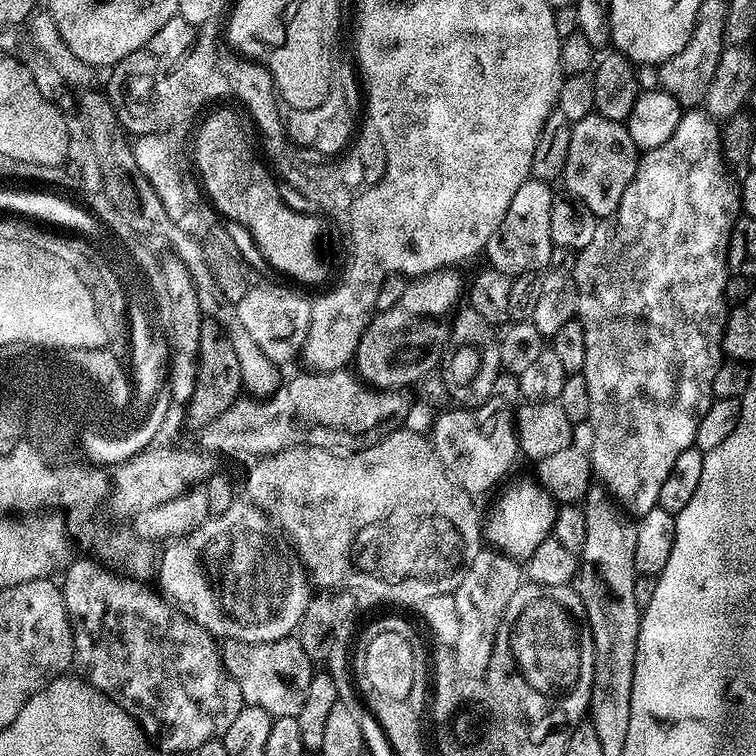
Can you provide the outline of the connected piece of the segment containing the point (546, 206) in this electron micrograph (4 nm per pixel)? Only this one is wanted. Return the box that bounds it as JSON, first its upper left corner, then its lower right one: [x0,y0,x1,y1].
[486,178,554,278]

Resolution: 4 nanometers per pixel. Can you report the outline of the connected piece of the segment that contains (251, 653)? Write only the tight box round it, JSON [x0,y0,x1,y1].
[222,639,314,717]

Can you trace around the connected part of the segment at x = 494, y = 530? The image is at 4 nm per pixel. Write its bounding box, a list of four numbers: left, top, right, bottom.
[482,479,558,562]

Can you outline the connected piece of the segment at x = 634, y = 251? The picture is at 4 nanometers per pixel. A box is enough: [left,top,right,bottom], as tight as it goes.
[570,111,742,518]

